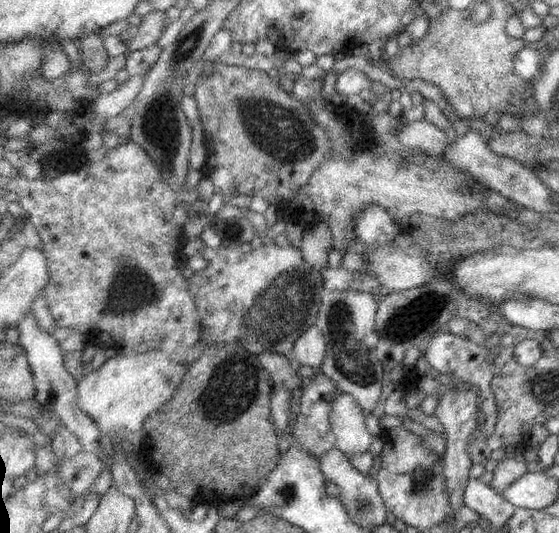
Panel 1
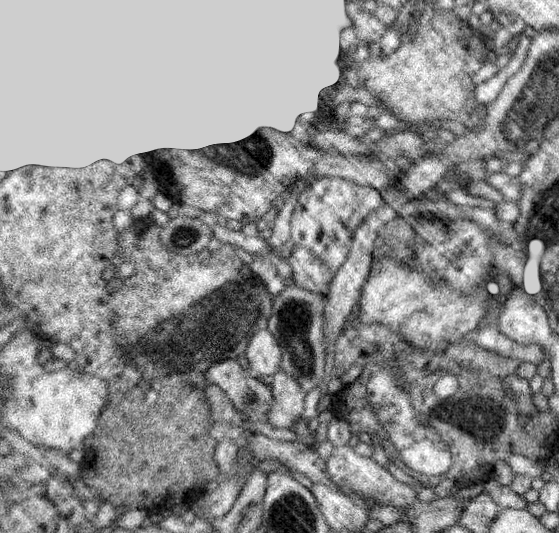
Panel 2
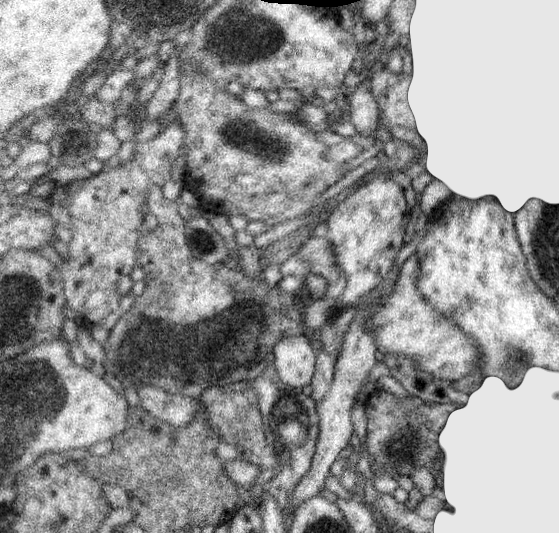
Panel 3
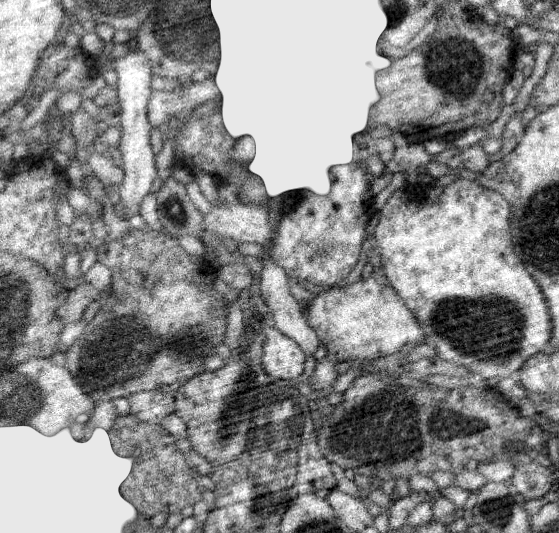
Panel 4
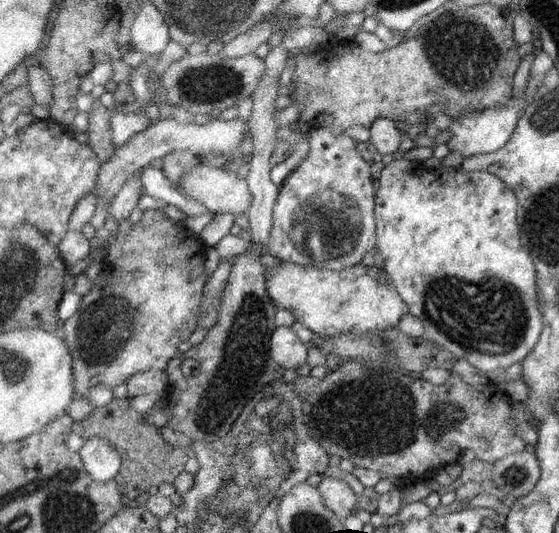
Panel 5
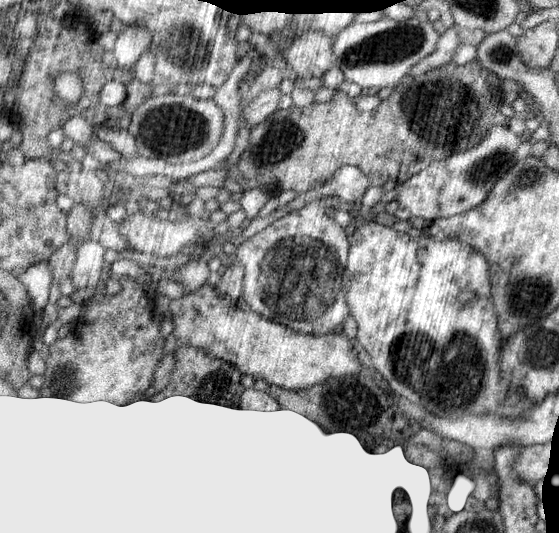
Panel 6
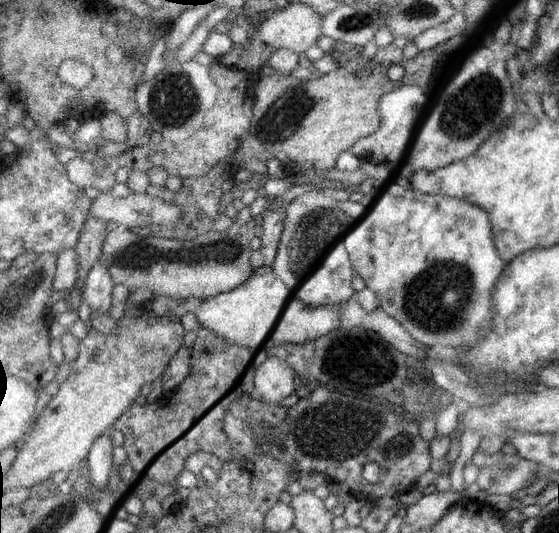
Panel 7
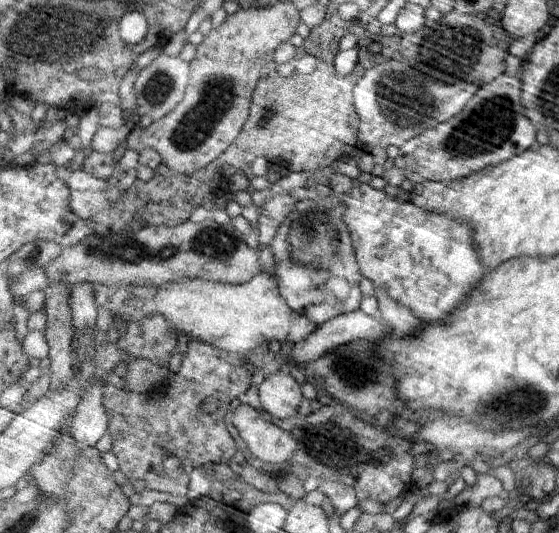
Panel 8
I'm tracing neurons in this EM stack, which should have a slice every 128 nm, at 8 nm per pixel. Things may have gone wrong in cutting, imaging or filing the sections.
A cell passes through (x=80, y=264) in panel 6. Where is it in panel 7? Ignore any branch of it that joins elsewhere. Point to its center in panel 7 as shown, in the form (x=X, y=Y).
(x=98, y=292)

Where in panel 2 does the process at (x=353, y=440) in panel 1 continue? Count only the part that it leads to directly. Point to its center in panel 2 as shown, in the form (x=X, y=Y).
(x=290, y=396)

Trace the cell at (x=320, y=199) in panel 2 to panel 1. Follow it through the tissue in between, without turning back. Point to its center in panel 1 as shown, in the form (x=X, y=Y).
(x=375, y=226)

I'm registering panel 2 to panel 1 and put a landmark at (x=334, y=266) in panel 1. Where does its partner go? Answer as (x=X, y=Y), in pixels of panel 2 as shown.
(x=296, y=279)

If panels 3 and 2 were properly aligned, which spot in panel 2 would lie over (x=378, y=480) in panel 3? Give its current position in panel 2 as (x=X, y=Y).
(x=343, y=463)

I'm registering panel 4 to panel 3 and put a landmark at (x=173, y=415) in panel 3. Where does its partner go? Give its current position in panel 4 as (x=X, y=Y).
(x=156, y=409)

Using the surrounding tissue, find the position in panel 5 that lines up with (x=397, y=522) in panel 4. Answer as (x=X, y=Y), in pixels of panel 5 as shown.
(x=393, y=506)

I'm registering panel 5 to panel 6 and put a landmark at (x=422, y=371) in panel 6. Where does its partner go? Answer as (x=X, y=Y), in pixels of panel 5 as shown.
(x=448, y=311)

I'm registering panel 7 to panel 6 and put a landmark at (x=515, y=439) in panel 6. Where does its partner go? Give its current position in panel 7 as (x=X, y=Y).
(x=536, y=381)

